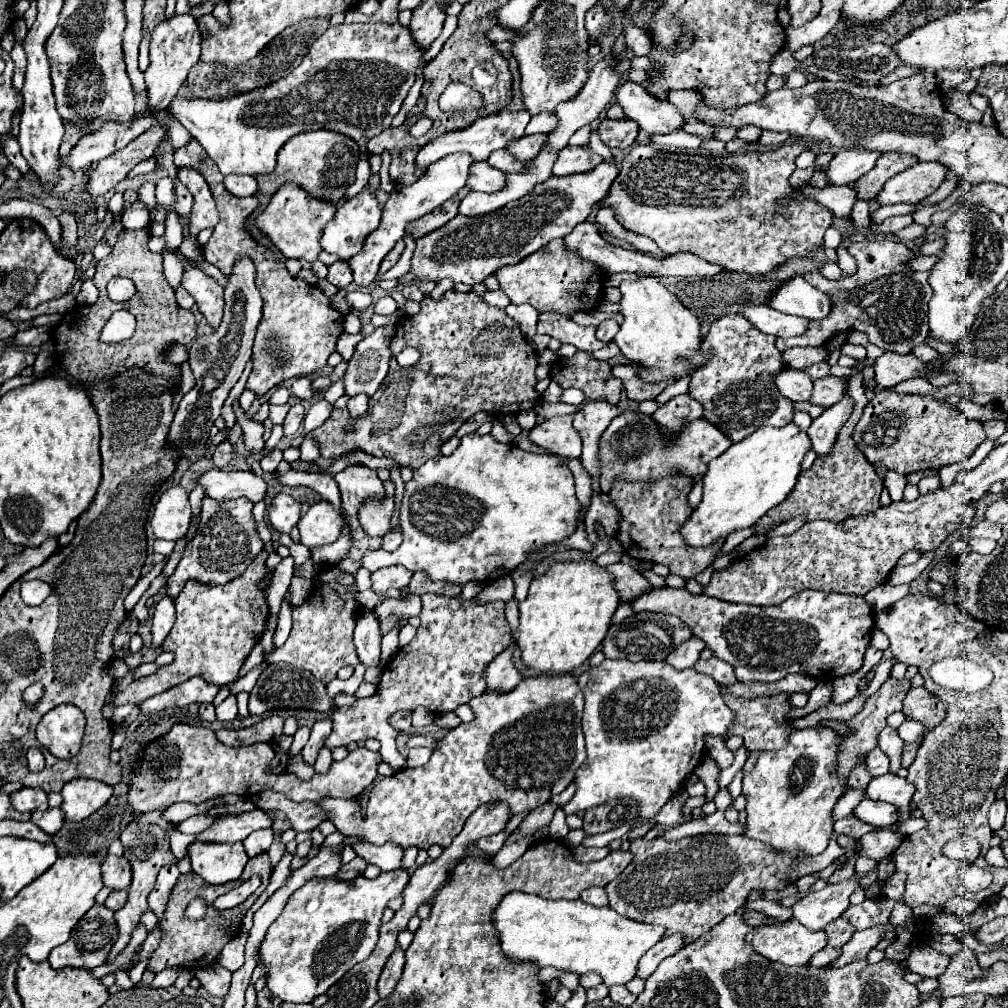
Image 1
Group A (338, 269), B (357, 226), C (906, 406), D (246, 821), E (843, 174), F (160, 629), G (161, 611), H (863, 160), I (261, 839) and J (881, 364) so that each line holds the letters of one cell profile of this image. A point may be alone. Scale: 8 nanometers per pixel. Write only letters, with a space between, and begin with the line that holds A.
A
B
C
D
E H
F G
I
J

